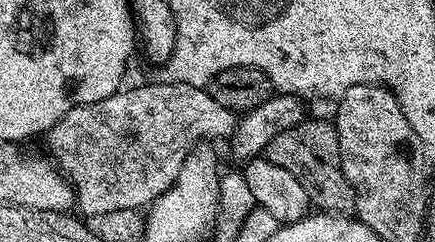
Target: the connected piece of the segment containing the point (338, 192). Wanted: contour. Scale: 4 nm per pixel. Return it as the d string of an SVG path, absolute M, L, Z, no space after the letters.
M304 118L302 123L293 125L293 129L277 133L277 137L269 141L265 157L273 161L273 165L281 165L281 169L293 173L293 177L297 177L297 181L305 185L305 193L320 212L329 215L355 215L355 190L353 185L349 185L341 169L334 122Z

